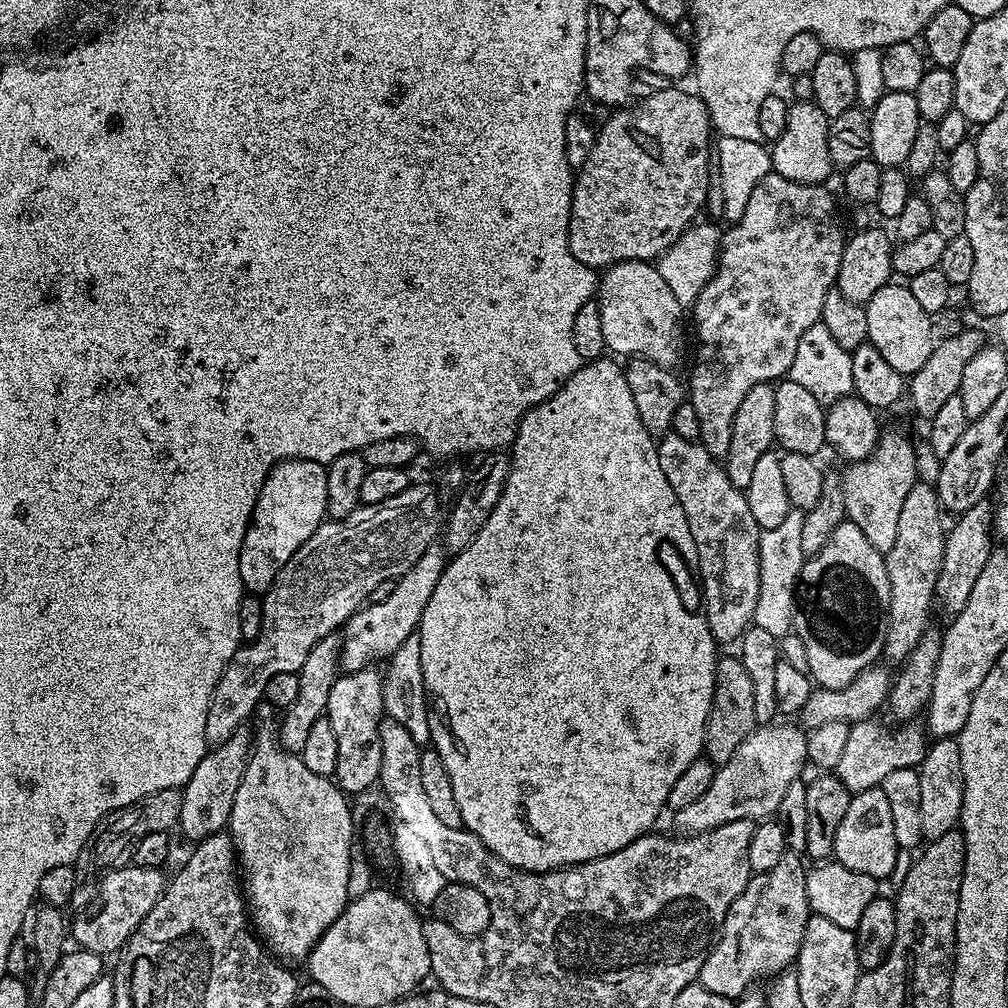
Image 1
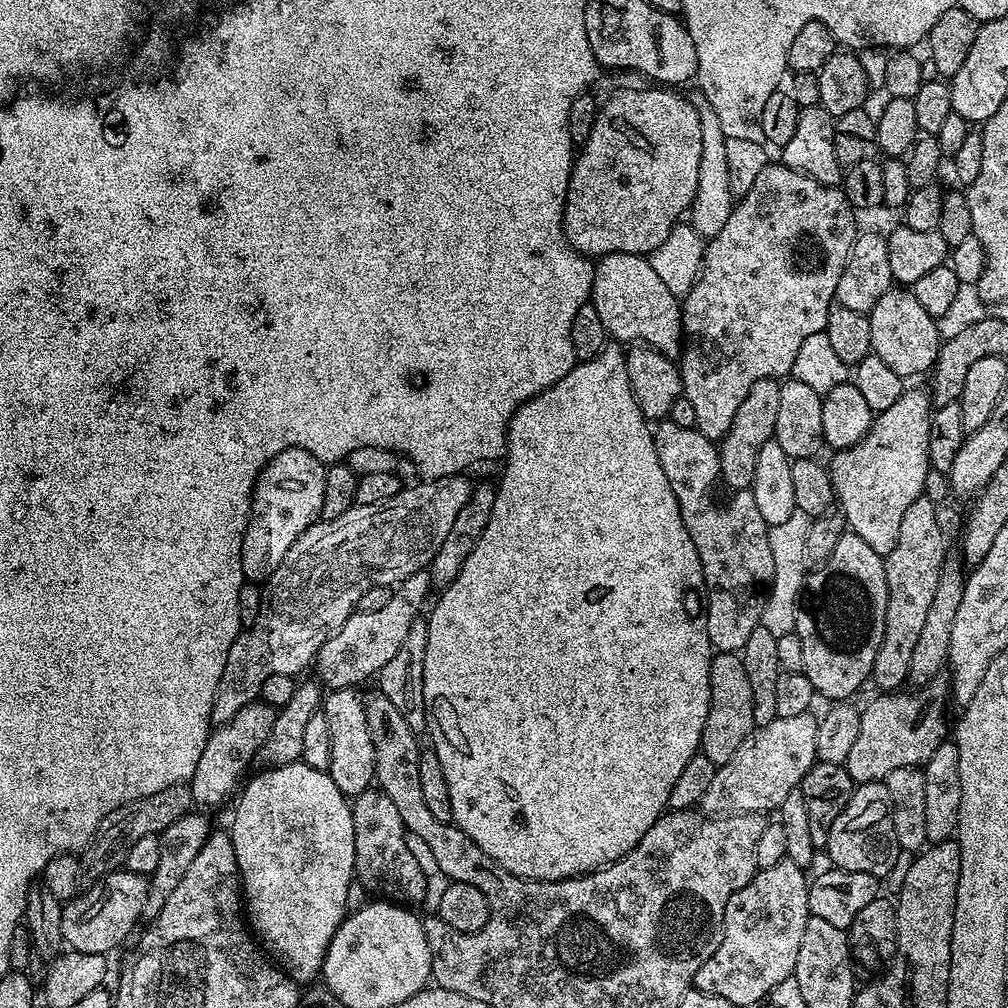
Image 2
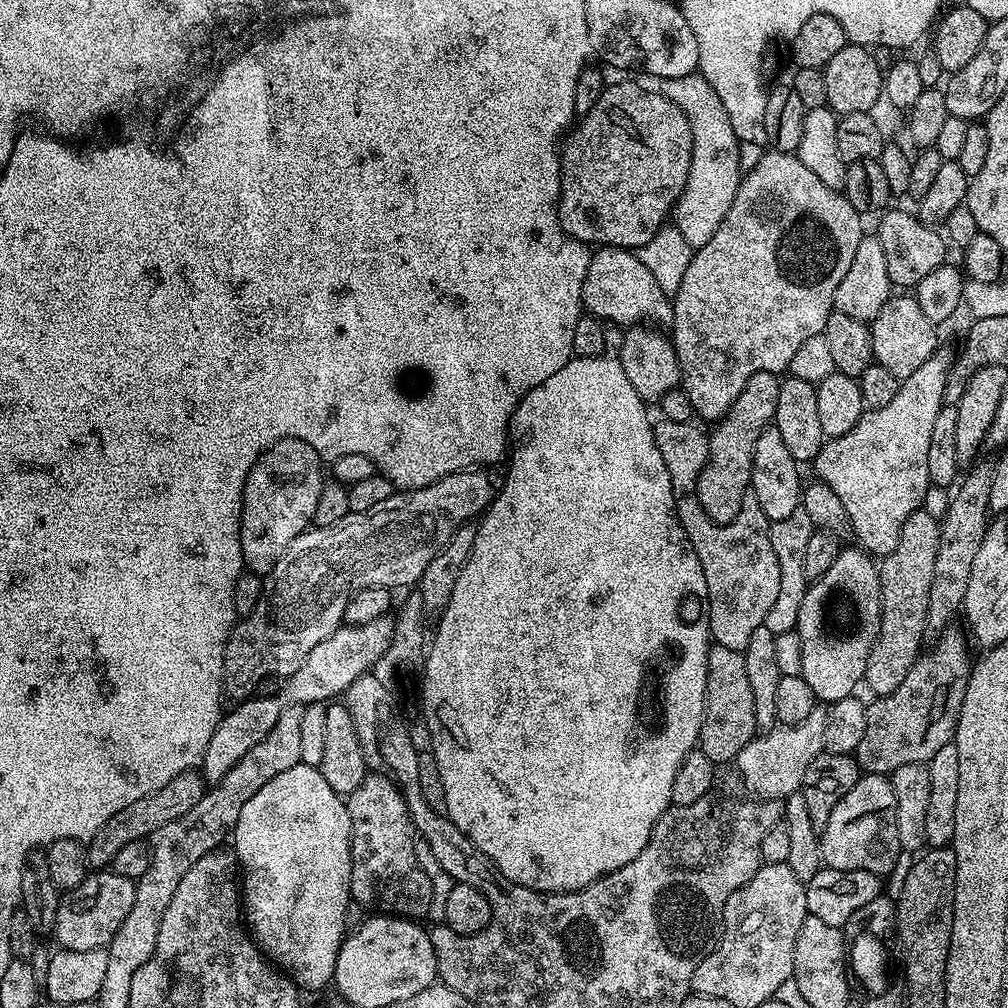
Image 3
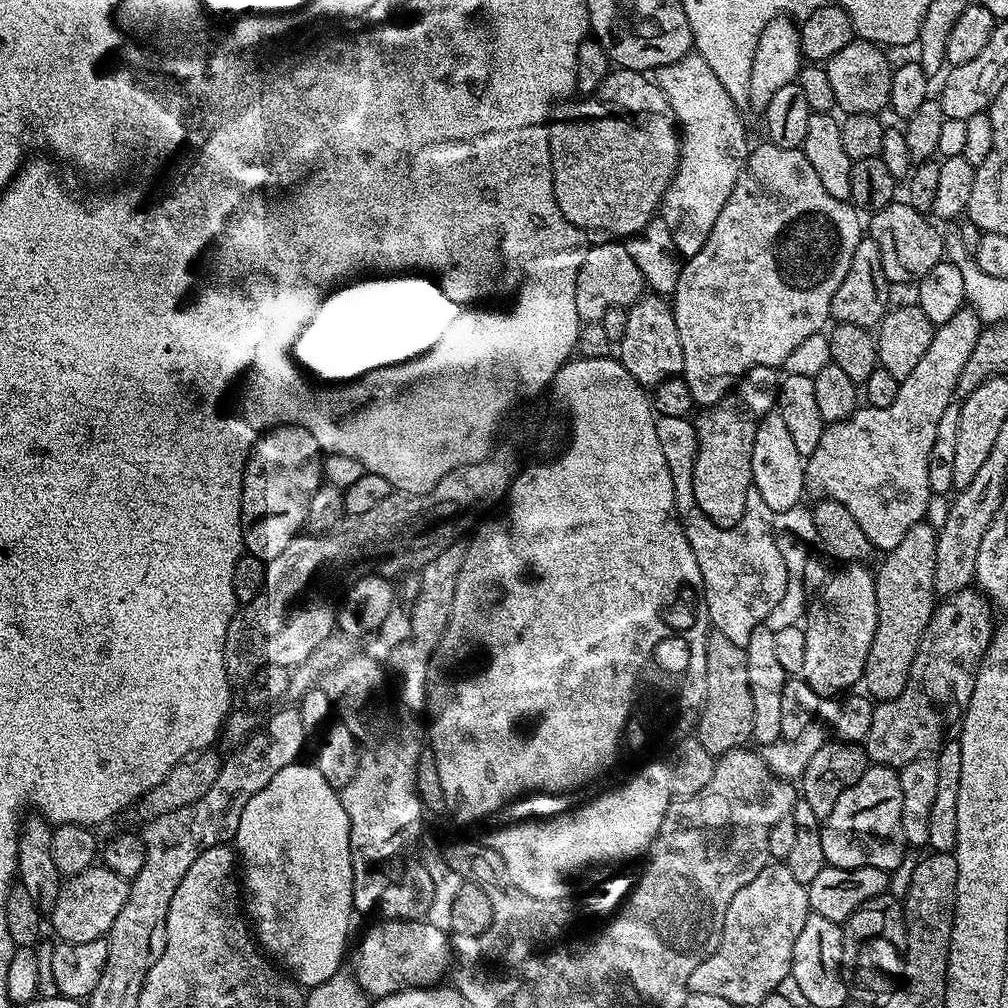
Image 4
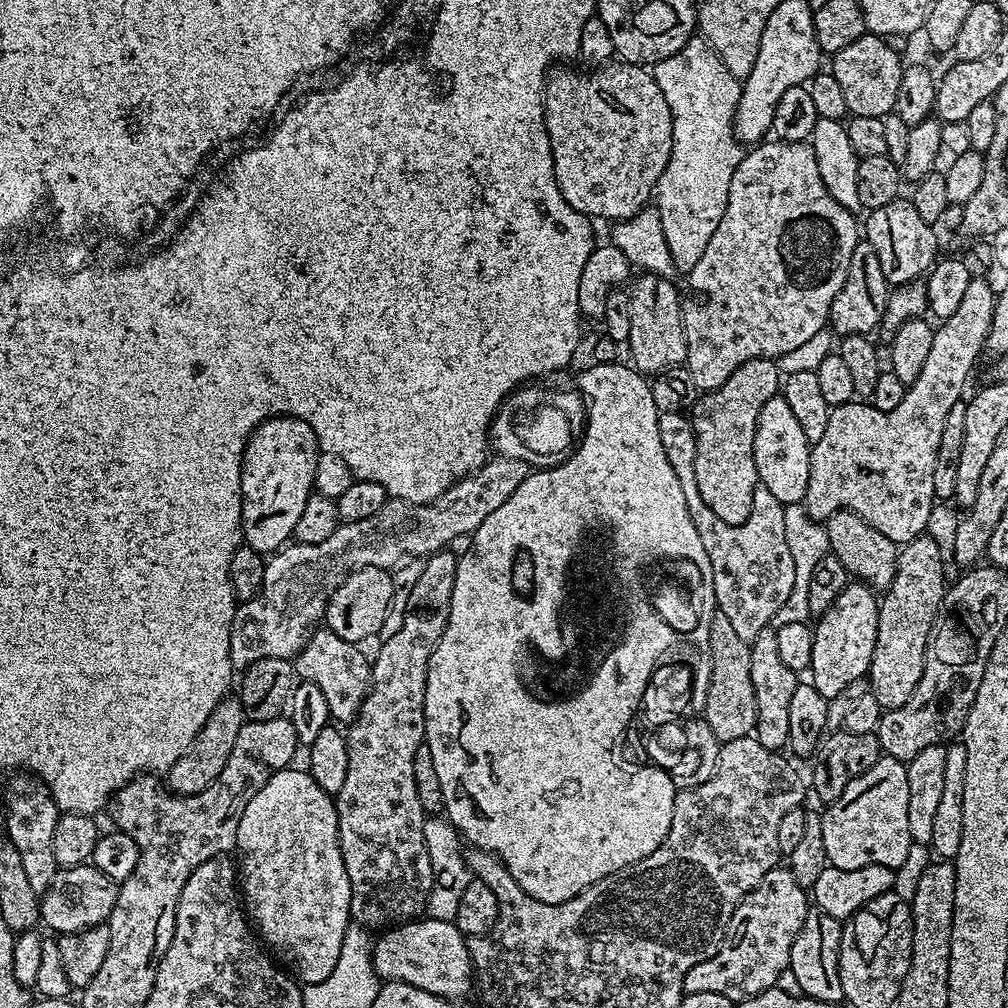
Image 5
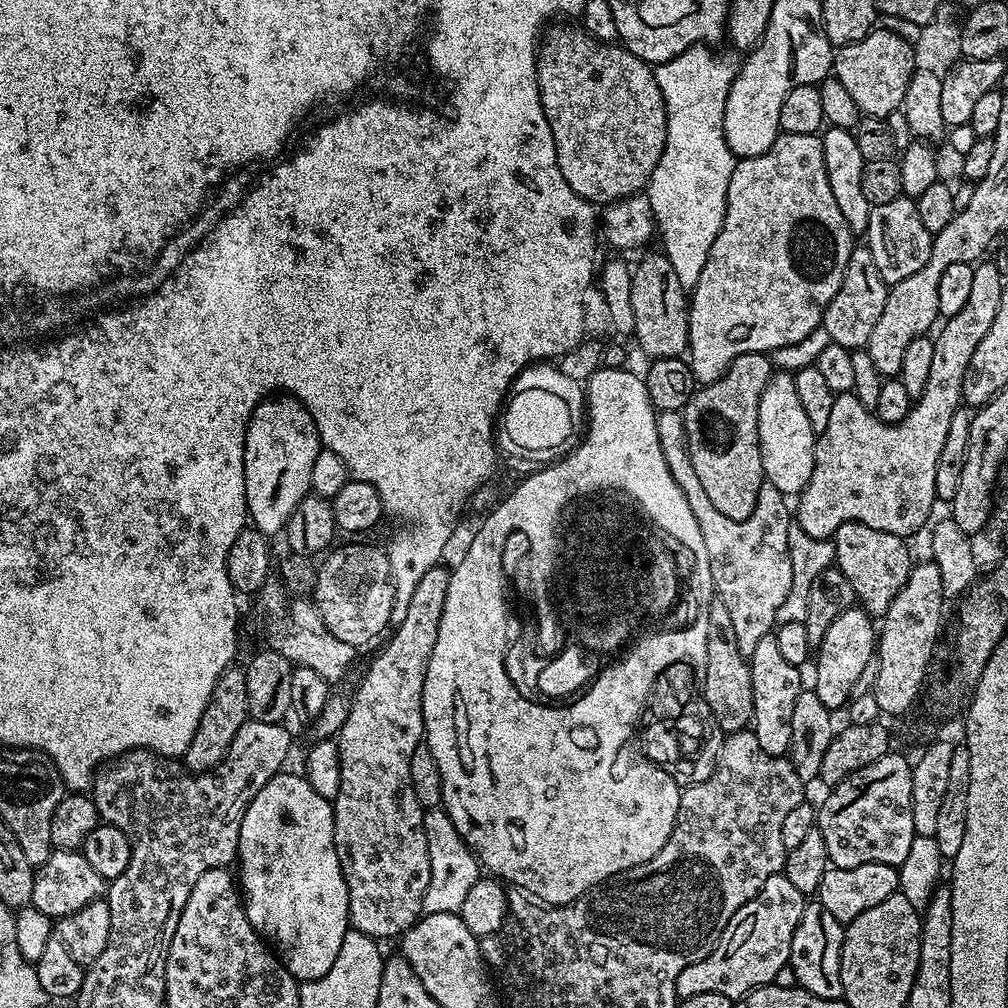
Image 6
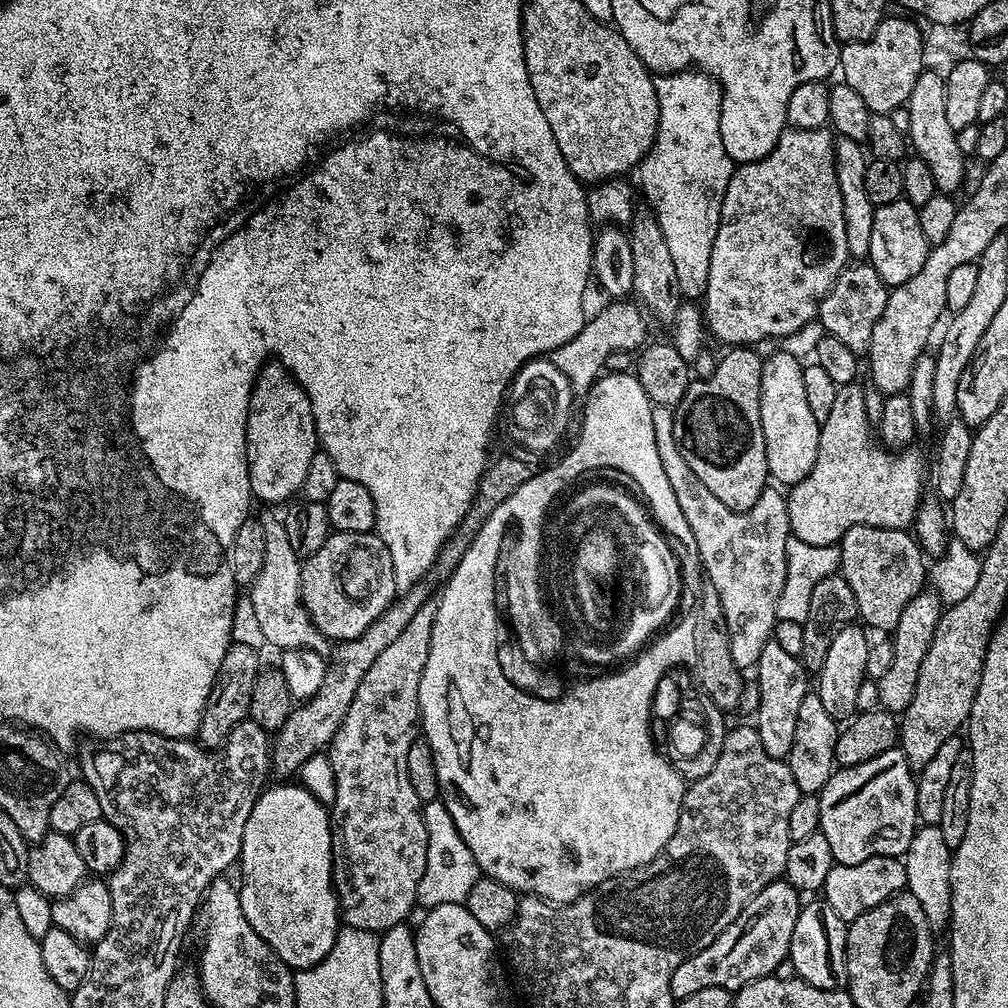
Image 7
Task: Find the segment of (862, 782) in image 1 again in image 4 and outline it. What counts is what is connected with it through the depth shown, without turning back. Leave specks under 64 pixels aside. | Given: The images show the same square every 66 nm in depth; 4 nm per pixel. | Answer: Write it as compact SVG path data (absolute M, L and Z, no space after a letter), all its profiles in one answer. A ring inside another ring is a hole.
M972 586L937 603L914 658L906 690L902 690L898 698L876 704L870 734L866 734L862 741L873 765L900 770L915 759L939 753L948 735L960 728L974 688L976 671L992 640L991 607L989 597Z

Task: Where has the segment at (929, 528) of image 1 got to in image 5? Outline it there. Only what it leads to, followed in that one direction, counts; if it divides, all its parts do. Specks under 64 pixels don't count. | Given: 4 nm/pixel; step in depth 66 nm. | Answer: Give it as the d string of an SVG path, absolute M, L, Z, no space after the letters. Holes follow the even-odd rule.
M926 534L903 545L896 558L894 582L890 582L890 586L883 589L882 595L879 597L878 638L874 642L874 654L868 667L867 678L872 696L878 698L878 706L881 710L904 705L910 699L910 694L914 694L914 686L918 686L918 678L922 678L924 659L926 658L926 642L930 638L932 623L938 614L938 606L946 591L944 560L940 556L943 555L938 542L934 542L934 538L930 538Z

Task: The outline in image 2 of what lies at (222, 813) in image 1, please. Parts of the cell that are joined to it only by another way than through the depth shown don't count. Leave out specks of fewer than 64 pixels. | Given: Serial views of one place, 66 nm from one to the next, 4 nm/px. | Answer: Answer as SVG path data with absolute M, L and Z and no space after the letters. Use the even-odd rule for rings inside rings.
M253 702L242 706L242 710L234 714L234 718L219 725L209 735L206 750L202 750L202 758L198 758L198 766L194 766L194 774L190 781L192 799L197 805L205 804L208 808L216 808L228 799L233 799L234 793L241 787L240 778L244 771L251 766L252 759L255 761L259 757L264 740L270 738L276 714L275 707L263 702Z

